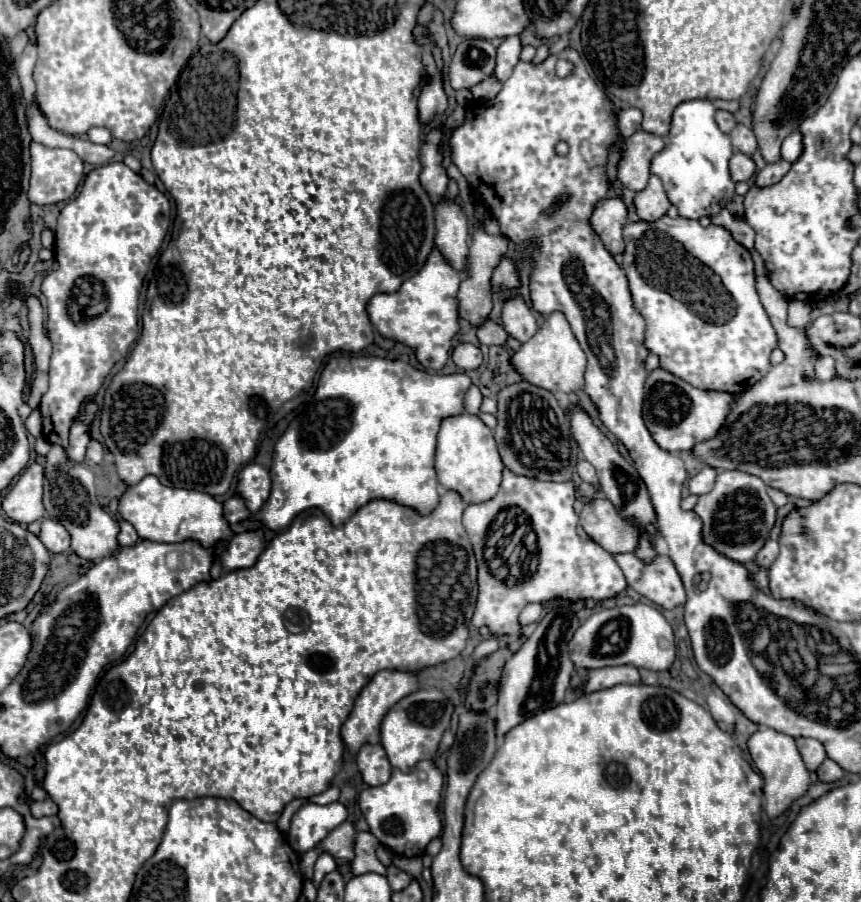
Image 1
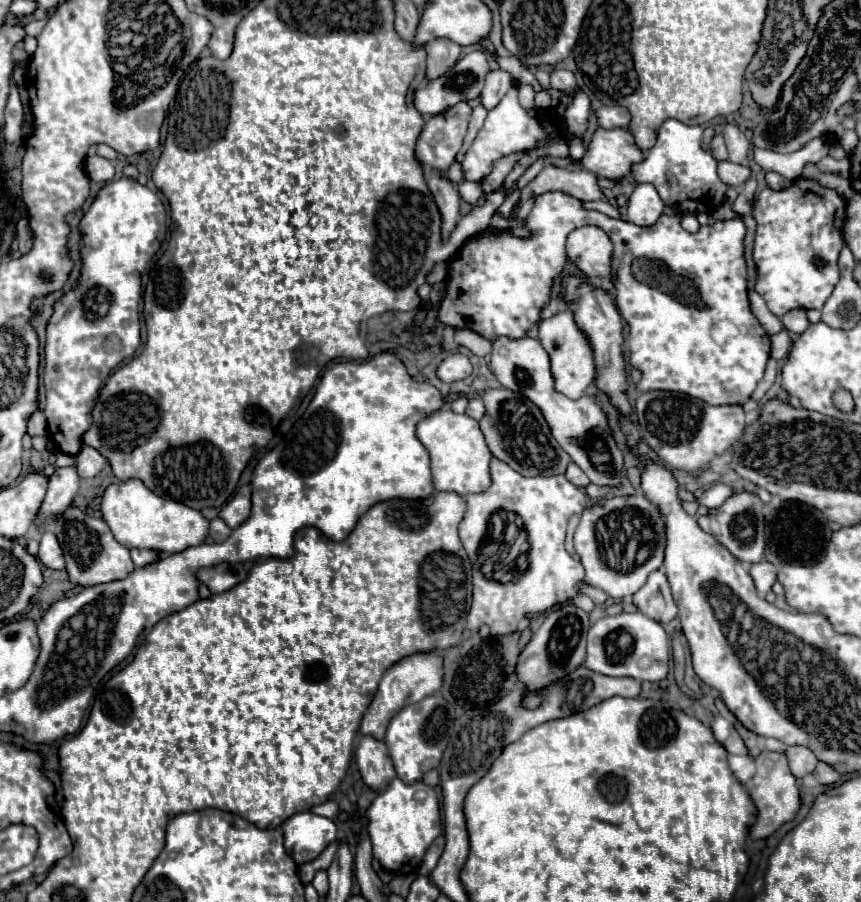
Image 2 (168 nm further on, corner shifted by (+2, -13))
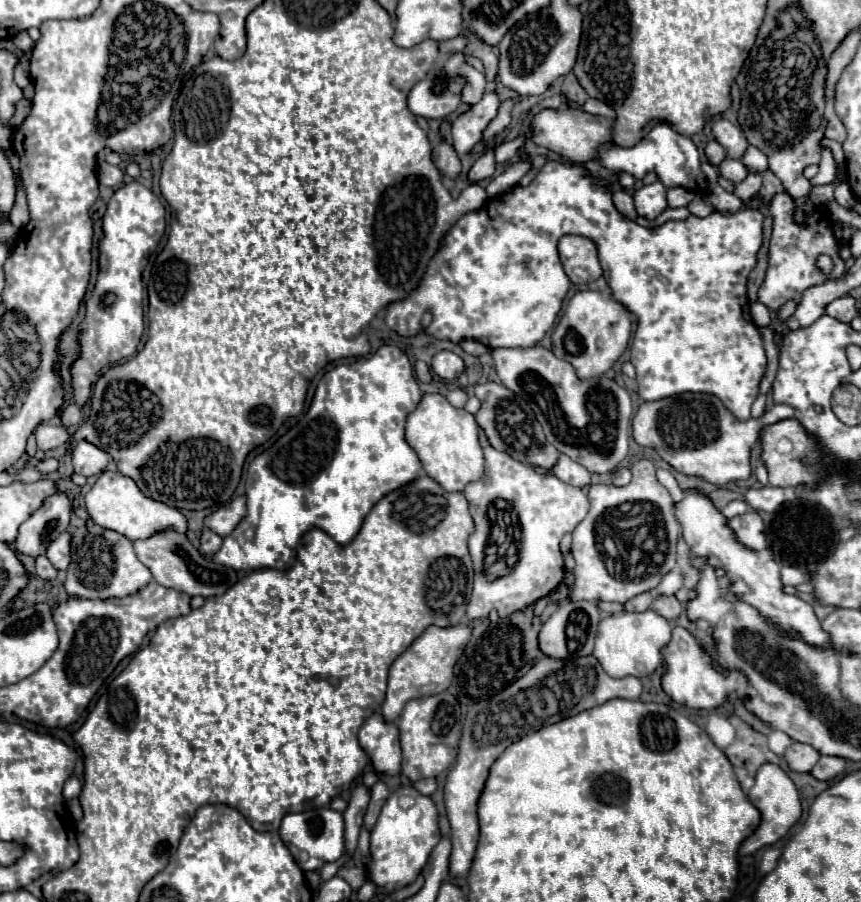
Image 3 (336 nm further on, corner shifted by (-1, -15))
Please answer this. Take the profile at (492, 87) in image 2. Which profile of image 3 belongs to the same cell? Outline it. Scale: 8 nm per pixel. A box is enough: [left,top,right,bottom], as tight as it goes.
[451,93,499,155]

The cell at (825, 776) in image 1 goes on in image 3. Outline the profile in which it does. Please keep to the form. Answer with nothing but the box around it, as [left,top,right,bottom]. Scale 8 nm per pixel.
[811,755,845,781]

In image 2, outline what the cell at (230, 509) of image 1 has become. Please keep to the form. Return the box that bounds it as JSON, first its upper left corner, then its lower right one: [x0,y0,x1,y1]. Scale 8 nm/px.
[210,517,232,541]

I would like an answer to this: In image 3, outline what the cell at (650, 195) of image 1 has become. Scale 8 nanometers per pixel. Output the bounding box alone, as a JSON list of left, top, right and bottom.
[633,181,667,219]

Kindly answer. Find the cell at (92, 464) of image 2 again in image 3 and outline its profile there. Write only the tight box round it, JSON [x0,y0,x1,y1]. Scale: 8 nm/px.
[71,441,109,477]

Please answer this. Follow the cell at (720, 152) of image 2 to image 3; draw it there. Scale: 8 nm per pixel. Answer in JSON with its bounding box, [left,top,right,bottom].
[705,141,725,167]

